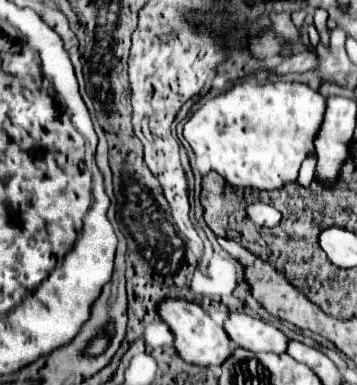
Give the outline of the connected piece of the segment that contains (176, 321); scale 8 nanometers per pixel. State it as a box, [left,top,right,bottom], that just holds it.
[160,299,232,367]

